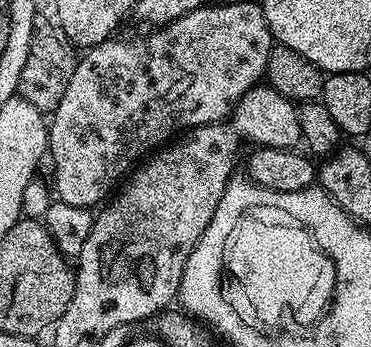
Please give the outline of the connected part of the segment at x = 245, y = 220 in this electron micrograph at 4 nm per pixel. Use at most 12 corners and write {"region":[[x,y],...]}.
{"region":[[276,204],[243,208],[225,272],[267,328],[314,325],[333,261]]}

